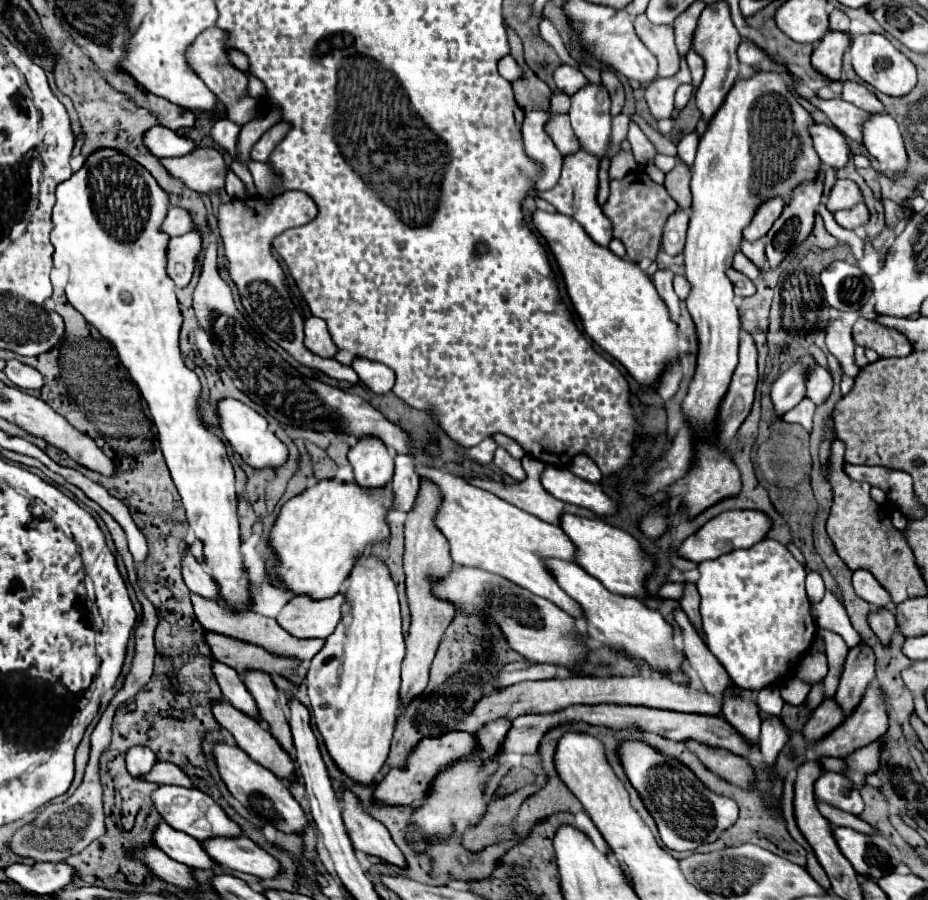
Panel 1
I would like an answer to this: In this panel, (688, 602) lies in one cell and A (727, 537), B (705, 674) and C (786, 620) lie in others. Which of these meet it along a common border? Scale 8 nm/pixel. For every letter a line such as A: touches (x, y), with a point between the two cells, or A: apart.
A: apart
B: touches (691, 623)
C: touches (700, 612)

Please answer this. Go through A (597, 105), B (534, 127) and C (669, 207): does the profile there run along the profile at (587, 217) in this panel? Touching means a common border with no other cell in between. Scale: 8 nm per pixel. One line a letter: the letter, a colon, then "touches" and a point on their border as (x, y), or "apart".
A: touches (590, 151)
B: touches (558, 178)
C: touches (609, 218)

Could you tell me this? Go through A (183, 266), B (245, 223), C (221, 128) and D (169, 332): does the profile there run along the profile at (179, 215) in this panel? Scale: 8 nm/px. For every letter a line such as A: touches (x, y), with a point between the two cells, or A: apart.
A: touches (182, 234)
B: apart
C: apart
D: touches (162, 224)

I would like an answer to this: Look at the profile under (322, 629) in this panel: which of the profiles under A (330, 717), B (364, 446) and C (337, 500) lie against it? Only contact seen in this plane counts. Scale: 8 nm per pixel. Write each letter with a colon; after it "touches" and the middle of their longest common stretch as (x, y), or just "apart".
A: touches (341, 617)
B: apart
C: touches (316, 599)

